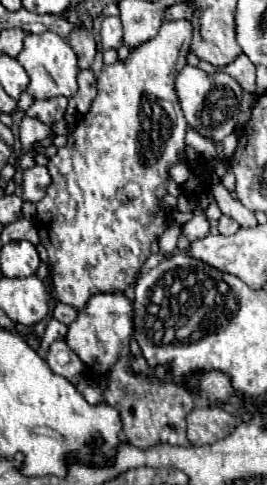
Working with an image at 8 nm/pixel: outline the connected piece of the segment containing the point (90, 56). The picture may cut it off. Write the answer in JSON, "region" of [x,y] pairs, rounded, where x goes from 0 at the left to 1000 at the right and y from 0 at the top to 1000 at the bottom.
{"region":[[[292,60],[262,72],[255,89],[270,93],[270,101],[292,118],[292,138],[330,142],[352,126],[352,113],[360,113],[360,85],[352,85],[345,68],[330,60]]]}

